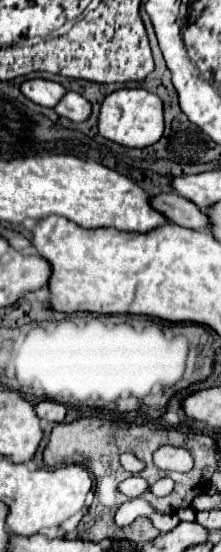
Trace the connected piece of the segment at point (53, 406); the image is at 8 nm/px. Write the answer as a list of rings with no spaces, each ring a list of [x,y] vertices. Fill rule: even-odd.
[[[40,401],[36,405],[36,415],[42,419],[42,421],[48,421],[48,423],[62,423],[64,421],[64,415],[66,415],[66,407],[62,403],[56,403],[56,401]]]

